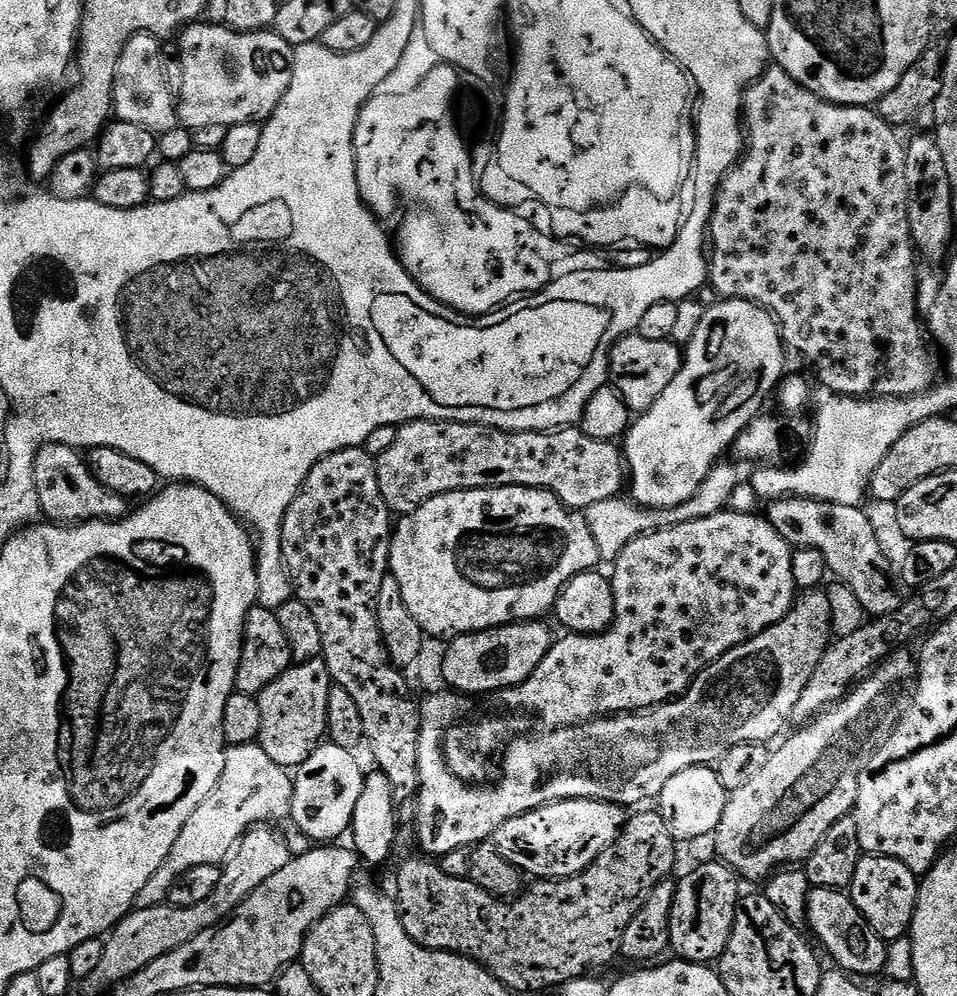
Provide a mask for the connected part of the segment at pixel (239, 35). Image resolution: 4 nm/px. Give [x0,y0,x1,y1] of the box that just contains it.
[176,22,294,130]

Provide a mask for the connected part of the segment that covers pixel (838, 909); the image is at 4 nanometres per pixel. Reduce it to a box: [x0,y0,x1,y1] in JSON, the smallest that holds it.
[807,888,887,977]

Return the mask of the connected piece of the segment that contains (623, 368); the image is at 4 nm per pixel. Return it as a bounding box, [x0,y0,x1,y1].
[608,334,682,413]

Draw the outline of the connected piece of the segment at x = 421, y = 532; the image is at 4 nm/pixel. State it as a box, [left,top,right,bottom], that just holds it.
[388,485,599,636]

